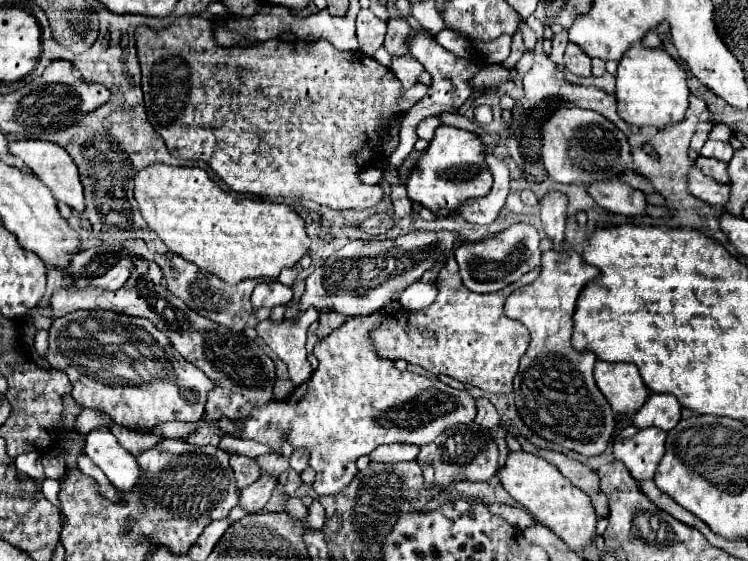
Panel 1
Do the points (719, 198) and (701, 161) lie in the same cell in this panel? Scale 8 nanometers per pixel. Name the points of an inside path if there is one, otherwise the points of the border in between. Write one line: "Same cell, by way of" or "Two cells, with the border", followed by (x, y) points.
Two cells, with the border (693, 165), (696, 168), (698, 168), (698, 170), (701, 170), (706, 176), (714, 178), (714, 180), (717, 180), (718, 182), (726, 183), (730, 181)

